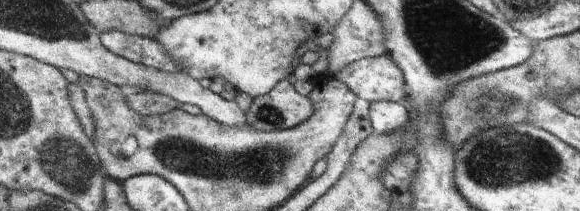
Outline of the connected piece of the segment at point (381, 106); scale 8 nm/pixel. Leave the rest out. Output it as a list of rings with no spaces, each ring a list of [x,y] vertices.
[[[373,102],[369,107],[369,120],[374,134],[391,134],[407,128],[409,112],[399,102]]]

